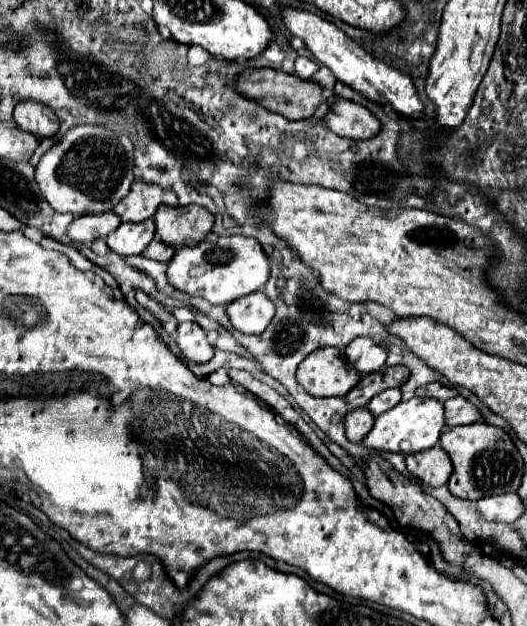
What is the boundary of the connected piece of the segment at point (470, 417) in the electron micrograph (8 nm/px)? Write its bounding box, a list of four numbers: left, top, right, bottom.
[444,395,480,429]

